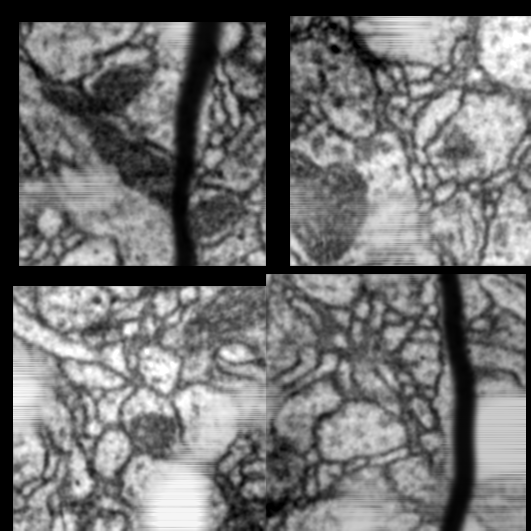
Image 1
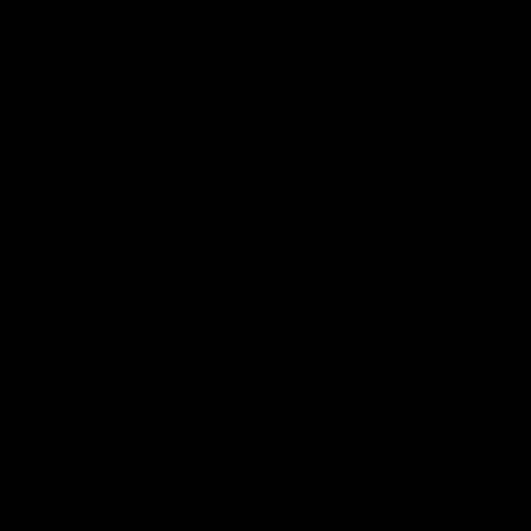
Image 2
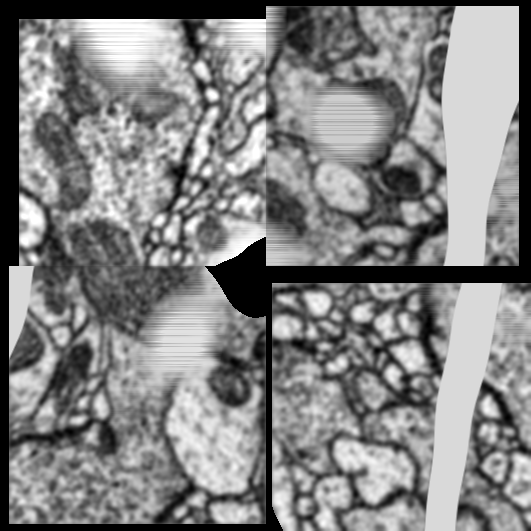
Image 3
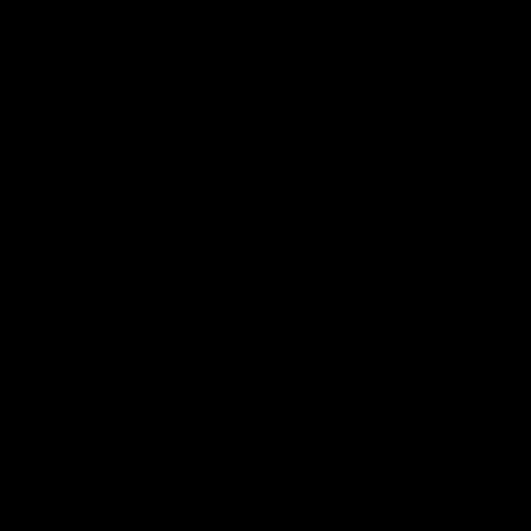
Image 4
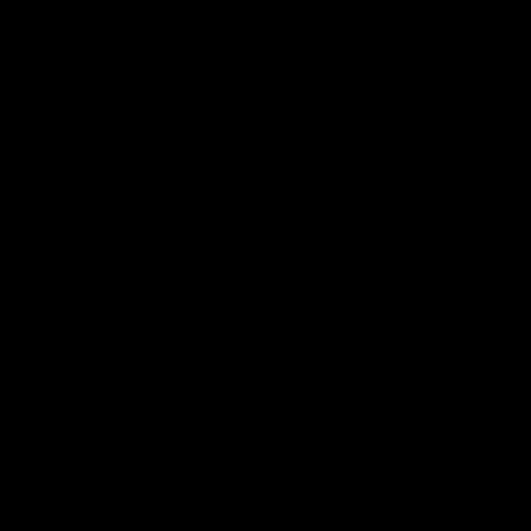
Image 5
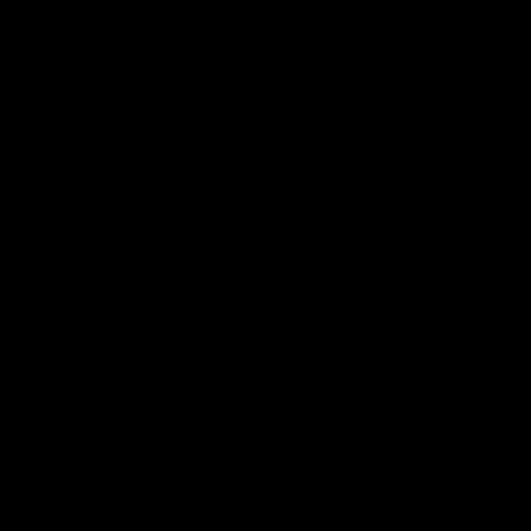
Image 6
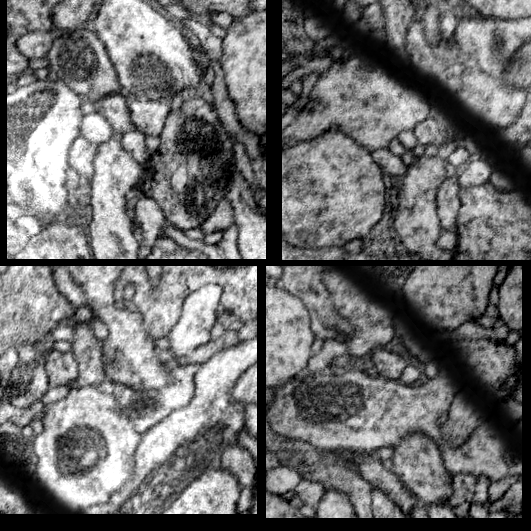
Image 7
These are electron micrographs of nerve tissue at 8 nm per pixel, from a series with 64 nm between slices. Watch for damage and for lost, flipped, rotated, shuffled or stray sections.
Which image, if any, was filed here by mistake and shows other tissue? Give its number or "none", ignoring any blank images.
3

